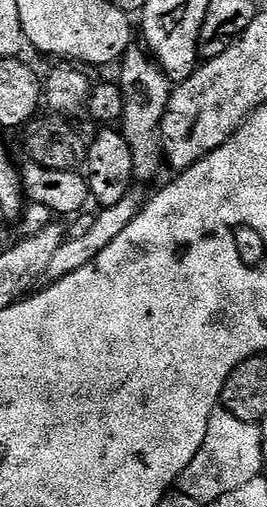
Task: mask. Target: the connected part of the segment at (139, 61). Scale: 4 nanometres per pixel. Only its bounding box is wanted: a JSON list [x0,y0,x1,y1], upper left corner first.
[119,46,174,181]

